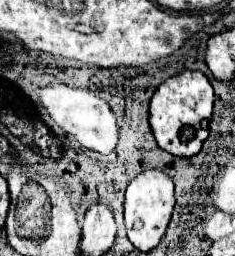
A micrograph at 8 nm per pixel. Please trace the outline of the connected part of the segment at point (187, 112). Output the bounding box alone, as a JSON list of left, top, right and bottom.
[150,71,214,157]

